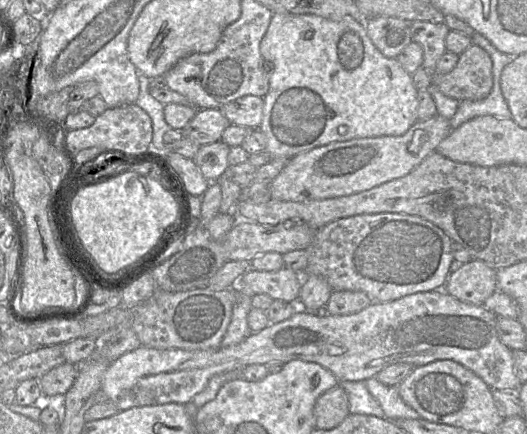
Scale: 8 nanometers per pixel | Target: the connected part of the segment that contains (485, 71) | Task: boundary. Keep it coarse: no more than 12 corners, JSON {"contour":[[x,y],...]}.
{"contour":[[471,44],[432,84],[458,101],[484,99],[492,60]]}

